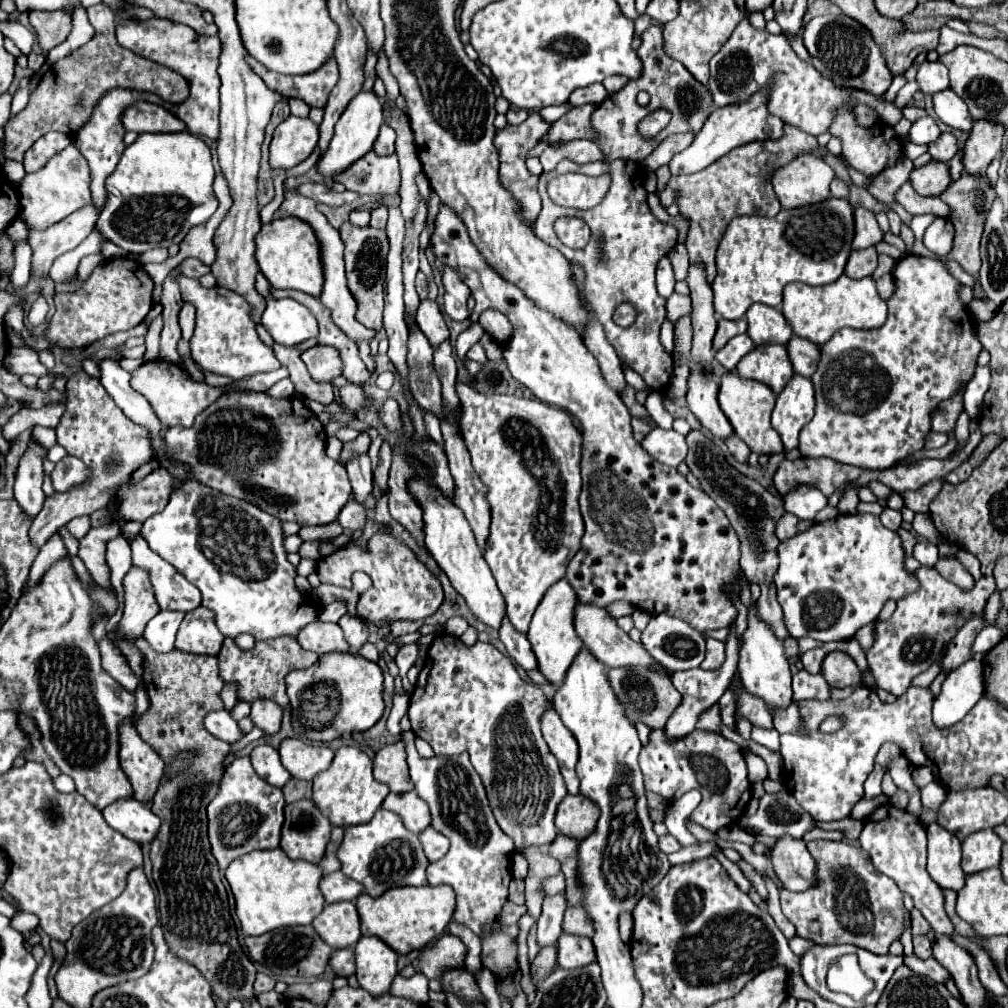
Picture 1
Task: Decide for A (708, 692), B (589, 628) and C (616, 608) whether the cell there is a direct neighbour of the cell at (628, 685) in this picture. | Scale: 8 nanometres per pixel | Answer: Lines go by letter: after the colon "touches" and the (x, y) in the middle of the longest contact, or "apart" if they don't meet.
A: touches (680, 700)
B: touches (636, 665)
C: apart

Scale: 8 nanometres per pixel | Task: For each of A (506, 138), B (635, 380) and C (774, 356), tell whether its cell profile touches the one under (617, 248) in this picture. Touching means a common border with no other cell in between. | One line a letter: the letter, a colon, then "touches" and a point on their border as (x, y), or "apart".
A: touches (541, 201)
B: touches (638, 375)
C: apart

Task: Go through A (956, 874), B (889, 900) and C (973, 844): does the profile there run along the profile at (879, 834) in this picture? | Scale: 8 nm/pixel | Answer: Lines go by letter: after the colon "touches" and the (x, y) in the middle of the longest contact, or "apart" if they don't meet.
A: touches (926, 863)
B: touches (880, 872)
C: apart

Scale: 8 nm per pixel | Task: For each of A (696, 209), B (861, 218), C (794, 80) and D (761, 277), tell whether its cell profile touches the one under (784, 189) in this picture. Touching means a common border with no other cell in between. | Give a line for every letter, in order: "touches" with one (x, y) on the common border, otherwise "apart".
A: touches (781, 168)
B: apart
C: apart
D: touches (806, 205)

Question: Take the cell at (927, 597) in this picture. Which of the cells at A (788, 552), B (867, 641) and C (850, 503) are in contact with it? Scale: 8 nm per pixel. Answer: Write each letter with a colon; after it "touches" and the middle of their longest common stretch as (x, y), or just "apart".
A: touches (912, 592)
B: touches (874, 636)
C: apart

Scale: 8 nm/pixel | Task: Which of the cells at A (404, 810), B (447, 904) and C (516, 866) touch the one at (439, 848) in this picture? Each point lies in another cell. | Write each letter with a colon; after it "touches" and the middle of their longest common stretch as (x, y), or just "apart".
A: touches (424, 828)
B: apart
C: apart

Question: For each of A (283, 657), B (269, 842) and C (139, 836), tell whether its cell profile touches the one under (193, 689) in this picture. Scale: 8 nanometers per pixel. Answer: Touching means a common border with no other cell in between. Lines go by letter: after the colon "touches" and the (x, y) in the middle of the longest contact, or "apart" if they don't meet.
A: touches (218, 670)
B: touches (207, 822)
C: touches (158, 819)

